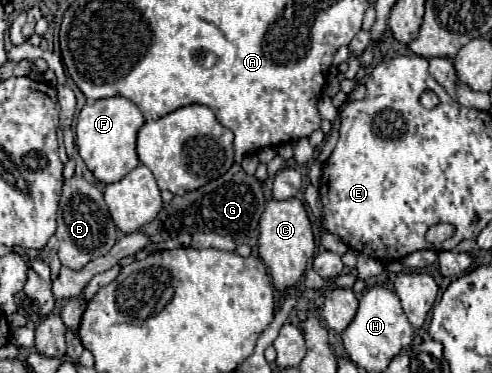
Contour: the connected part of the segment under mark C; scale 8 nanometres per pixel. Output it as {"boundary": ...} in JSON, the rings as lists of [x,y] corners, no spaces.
{"boundary":[[[295,197],[285,201],[271,199],[259,219],[259,257],[269,265],[275,287],[281,291],[293,287],[301,279],[313,253],[315,253],[315,237],[305,205]]]}

